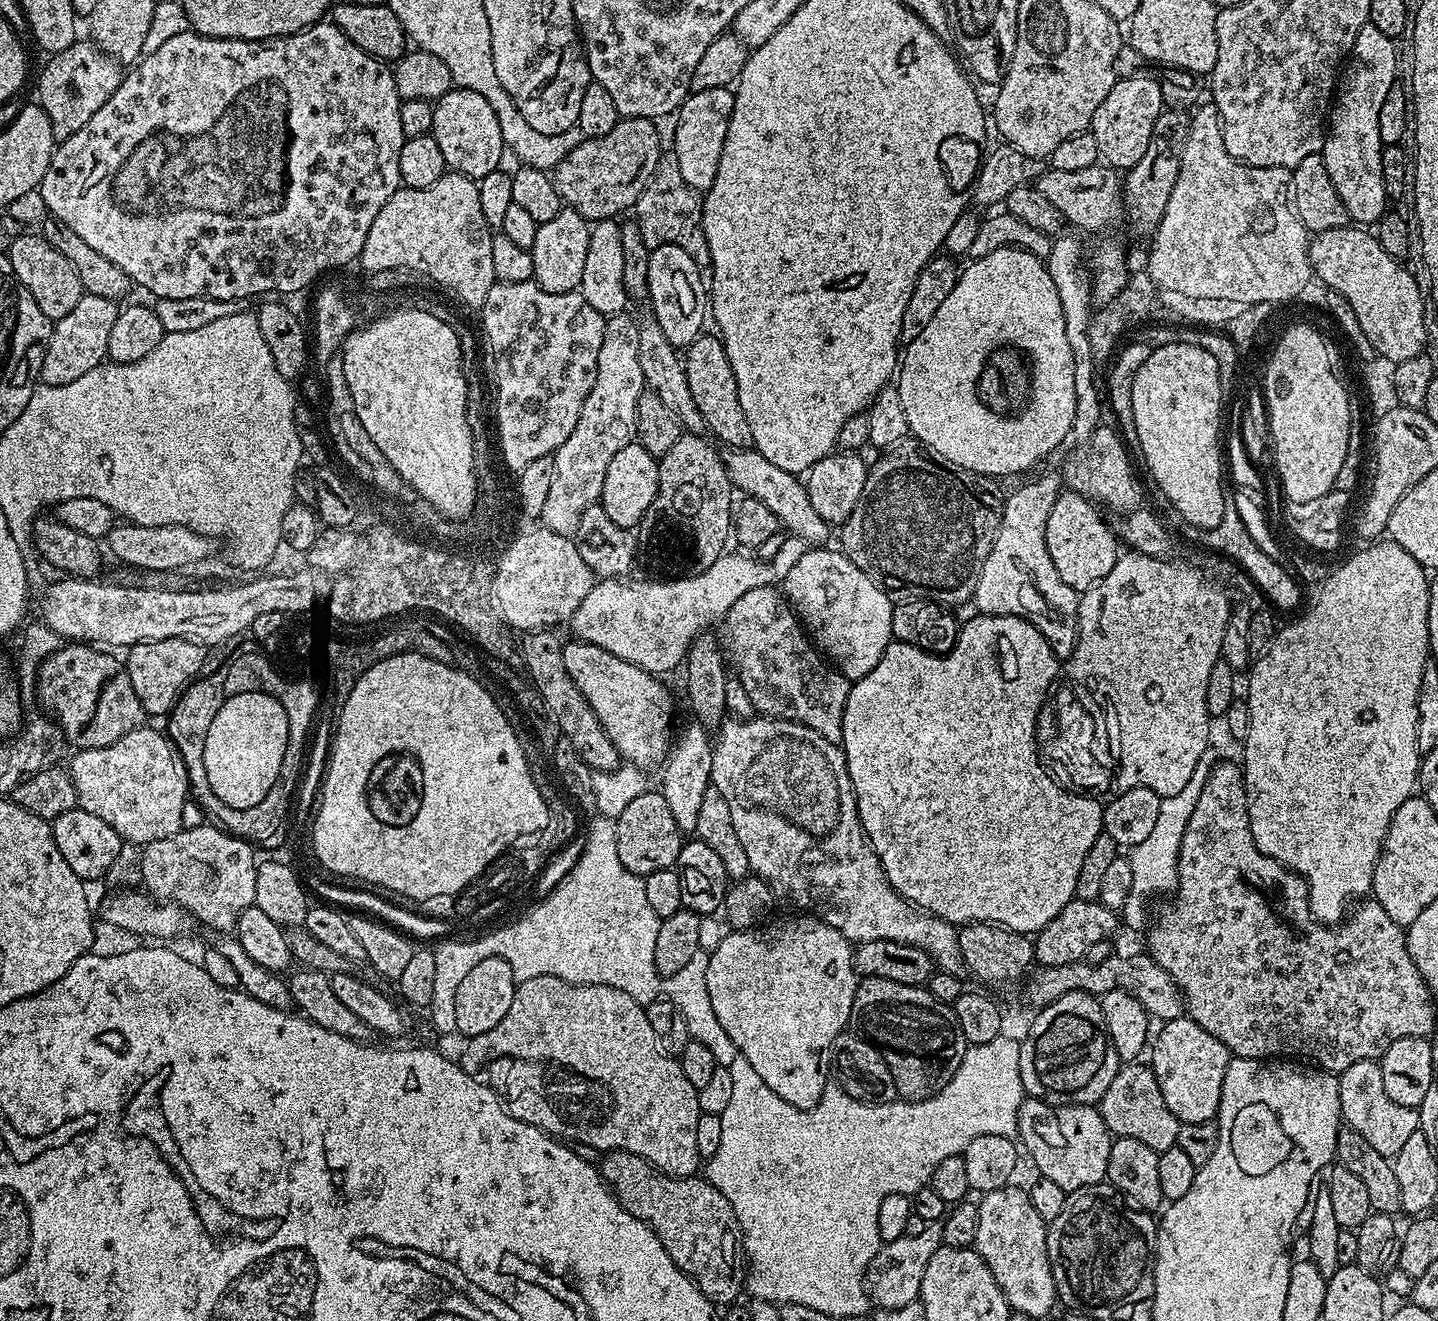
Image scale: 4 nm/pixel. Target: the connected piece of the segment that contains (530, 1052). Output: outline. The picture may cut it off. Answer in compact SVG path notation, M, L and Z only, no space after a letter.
M539 976L538 978L526 978L517 983L514 990L514 1002L510 1002L510 1010L502 1017L498 1026L486 1030L486 1034L478 1034L467 1041L464 1053L458 1056L458 1063L470 1078L474 1078L483 1084L489 1084L496 1095L504 1102L505 1108L514 1117L530 1126L540 1128L550 1136L563 1138L568 1142L594 1146L601 1154L606 1152L629 1152L646 1162L650 1162L659 1172L667 1176L695 1176L701 1171L702 1161L698 1154L698 1118L701 1111L698 1106L698 1089L690 1086L686 1074L682 1074L682 1066L677 1057L666 1054L662 1045L658 1043L658 1037L654 1035L654 1029L650 1027L650 1018L644 1013L645 1005L638 1003L630 994L622 994L614 986L605 984L571 984L562 978L553 976Z

